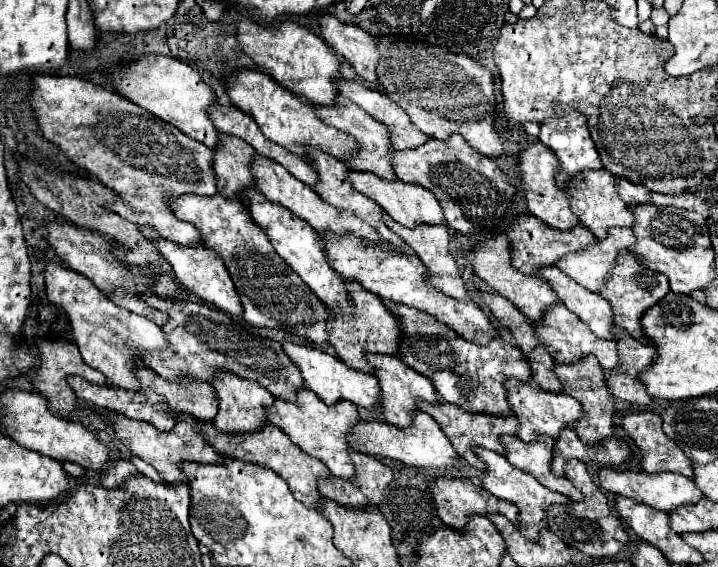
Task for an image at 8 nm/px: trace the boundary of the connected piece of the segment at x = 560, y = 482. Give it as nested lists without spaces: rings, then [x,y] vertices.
[[[501,438],[501,440],[507,450],[505,458],[513,466],[533,474],[545,488],[567,496],[569,500],[581,502],[585,498],[567,478],[557,478],[551,472],[551,458],[553,458],[553,446],[555,446],[553,438],[541,438],[533,444],[523,442],[521,438]]]

